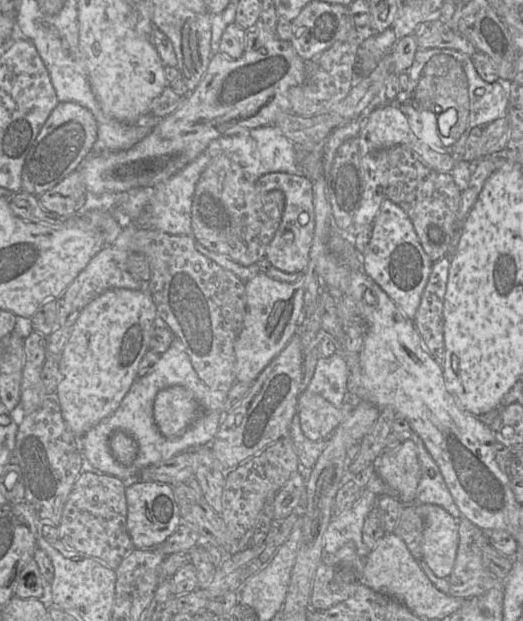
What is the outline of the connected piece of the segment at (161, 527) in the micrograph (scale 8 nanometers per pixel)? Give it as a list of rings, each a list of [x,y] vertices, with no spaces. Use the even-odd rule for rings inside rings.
[[[140,481],[126,487],[127,531],[138,549],[160,547],[181,523],[173,487],[166,483]]]

